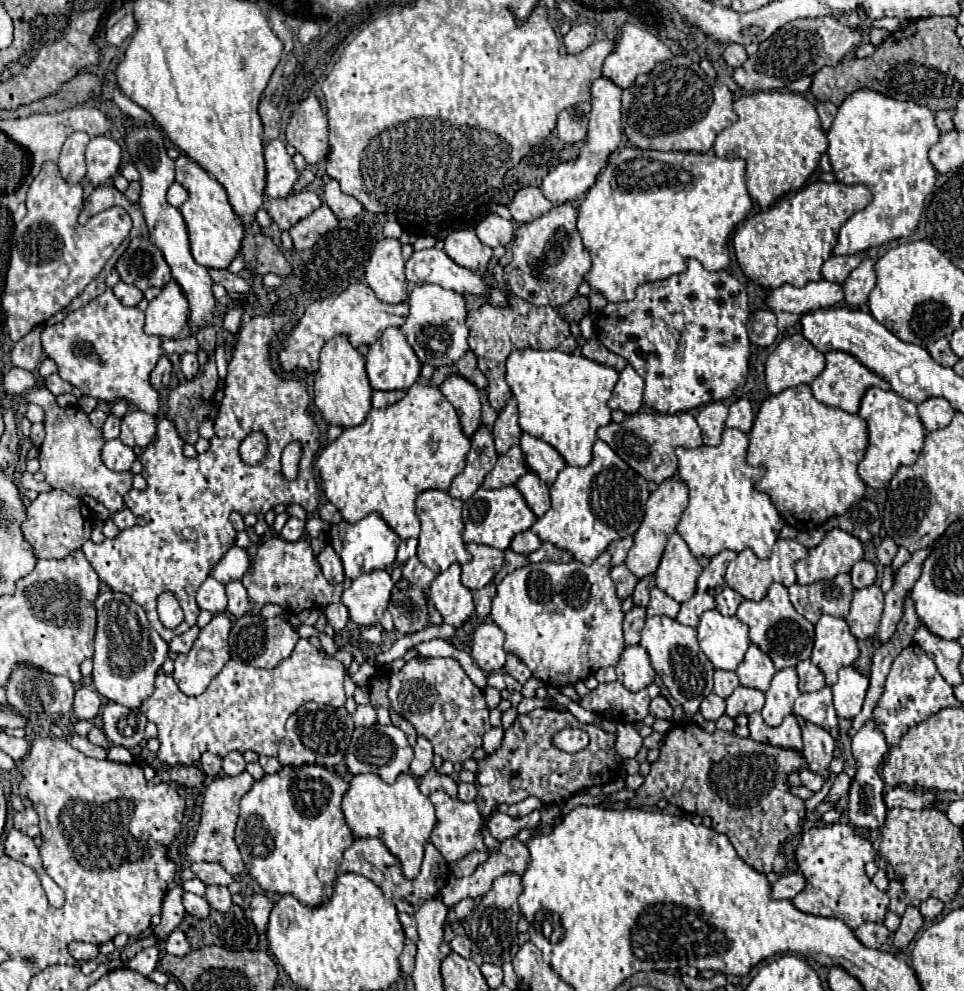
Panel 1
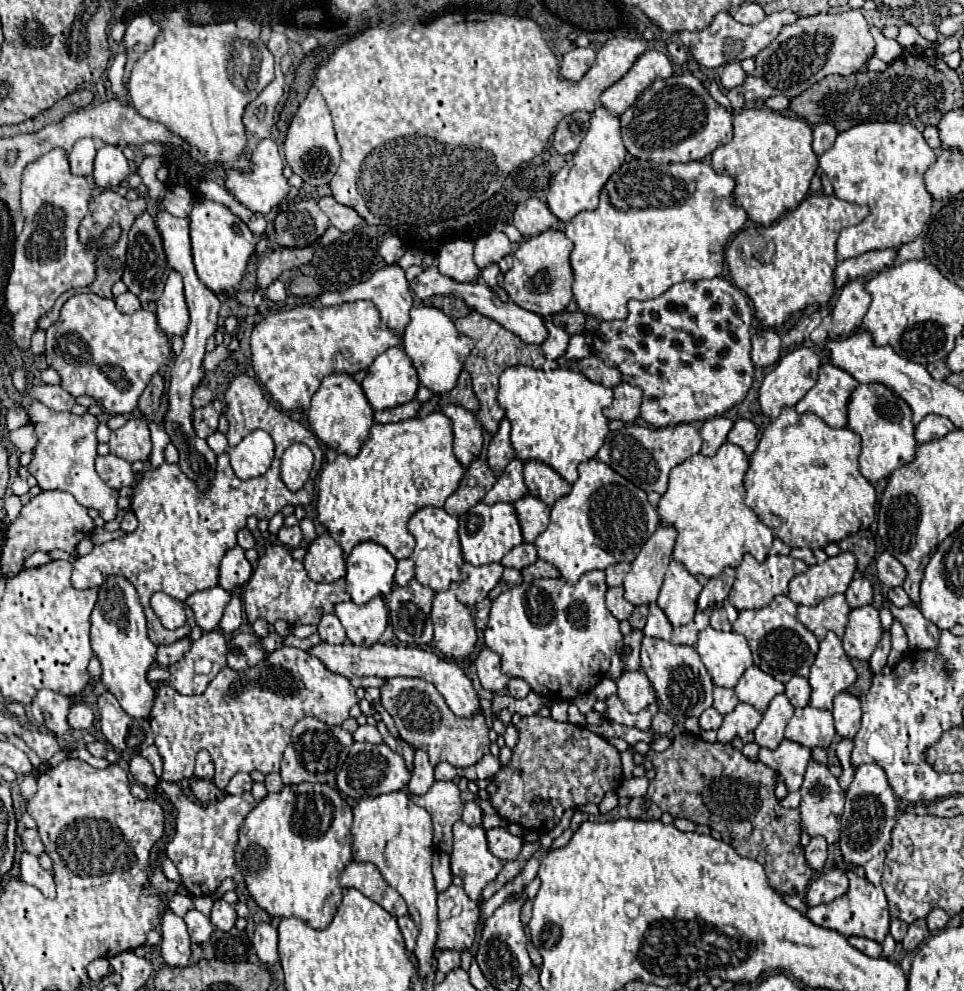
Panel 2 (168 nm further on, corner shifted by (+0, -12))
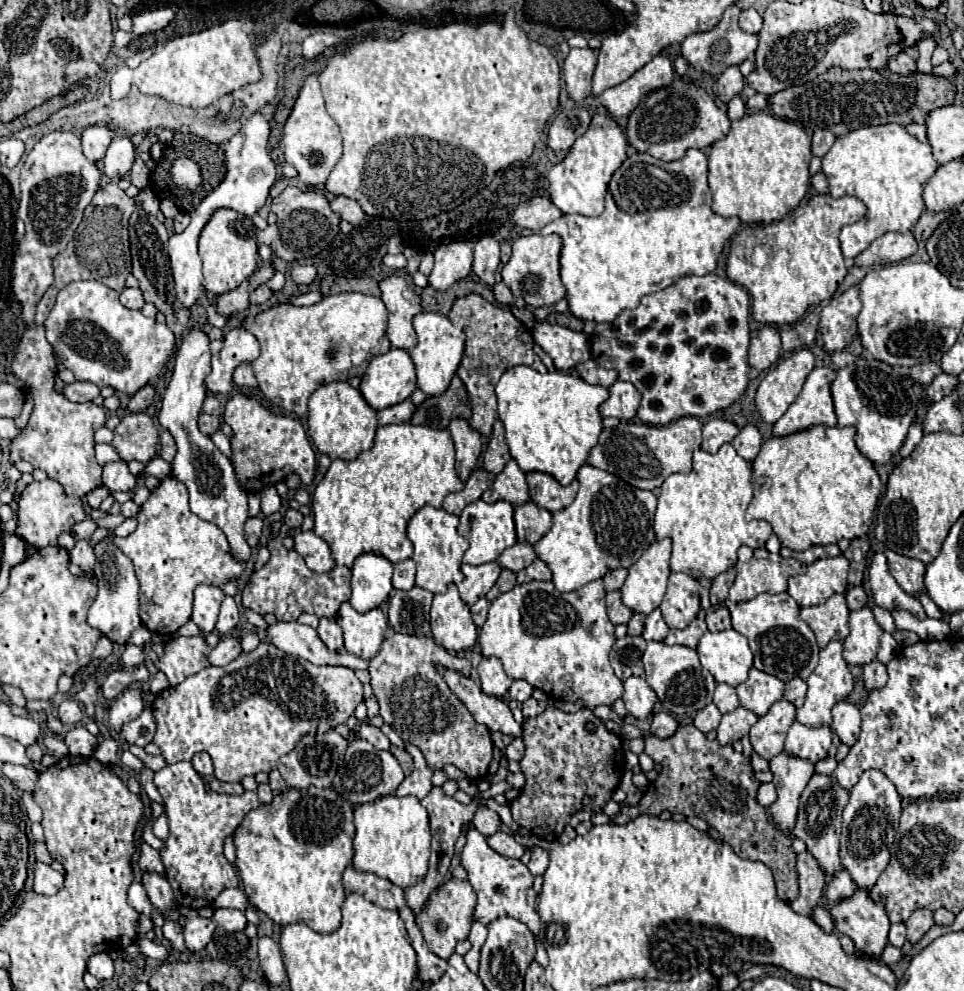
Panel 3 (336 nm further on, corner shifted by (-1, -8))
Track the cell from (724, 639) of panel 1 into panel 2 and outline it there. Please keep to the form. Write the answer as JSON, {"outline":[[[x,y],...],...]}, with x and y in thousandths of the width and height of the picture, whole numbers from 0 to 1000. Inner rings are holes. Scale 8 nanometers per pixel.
{"outline":[[[732,633],[724,641],[722,657],[732,671],[741,691],[761,693],[770,679],[780,671],[780,659],[774,643],[761,637],[743,637]]]}

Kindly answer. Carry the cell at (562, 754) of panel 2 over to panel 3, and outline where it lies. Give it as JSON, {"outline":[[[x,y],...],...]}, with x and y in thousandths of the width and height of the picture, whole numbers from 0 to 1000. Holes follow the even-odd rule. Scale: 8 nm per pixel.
{"outline":[[[567,713],[561,721],[543,728],[543,748],[545,748],[545,762],[538,768],[538,772],[547,788],[540,800],[536,802],[536,806],[528,810],[528,814],[534,830],[547,837],[549,841],[557,843],[559,847],[572,849],[580,845],[586,832],[590,830],[590,824],[605,816],[603,812],[605,804],[613,804],[611,816],[619,816],[628,812],[634,806],[636,798],[640,796],[640,790],[644,788],[642,772],[646,768],[646,748],[642,746],[642,742],[630,738],[626,728],[619,726],[609,713],[599,719],[586,719],[576,713]],[[609,730],[617,730],[617,738],[611,738]]]}

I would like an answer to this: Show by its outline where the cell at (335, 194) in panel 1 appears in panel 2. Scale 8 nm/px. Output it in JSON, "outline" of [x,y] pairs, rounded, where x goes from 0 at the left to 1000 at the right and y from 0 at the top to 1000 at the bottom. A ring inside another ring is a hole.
{"outline":[[[334,199],[334,201],[330,203],[330,209],[340,217],[342,225],[344,225],[346,229],[351,229],[355,235],[367,231],[367,229],[376,223],[376,219],[373,219],[365,209],[353,207],[346,199]]]}

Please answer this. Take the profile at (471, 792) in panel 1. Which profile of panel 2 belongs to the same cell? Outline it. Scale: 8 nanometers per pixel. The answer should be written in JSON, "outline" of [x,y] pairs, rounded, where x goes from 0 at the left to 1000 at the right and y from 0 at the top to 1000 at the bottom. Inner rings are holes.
{"outline":[[[488,808],[488,810],[483,810],[483,812],[481,812],[479,828],[481,828],[483,832],[496,835],[496,832],[500,832],[500,824],[502,824],[502,820],[500,820],[500,816],[498,816],[498,812],[496,812],[496,810]]]}

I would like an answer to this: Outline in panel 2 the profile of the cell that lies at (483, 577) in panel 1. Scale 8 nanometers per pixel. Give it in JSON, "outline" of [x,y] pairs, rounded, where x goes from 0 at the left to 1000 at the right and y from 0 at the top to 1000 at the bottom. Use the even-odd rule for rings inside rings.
{"outline":[[[481,568],[479,578],[483,580],[483,584],[477,588],[477,592],[473,596],[475,606],[479,606],[485,613],[492,613],[519,586],[521,576],[523,576],[523,572],[519,568],[508,568],[508,570],[498,570],[498,572]]]}

